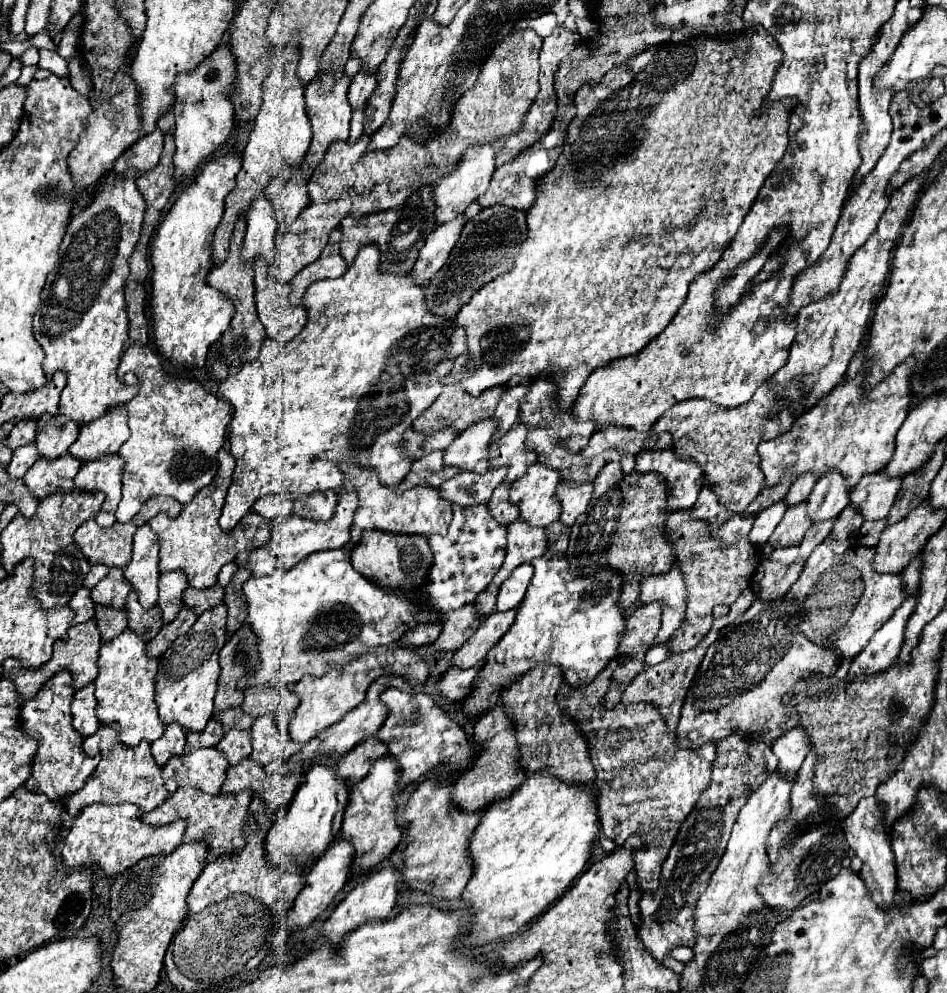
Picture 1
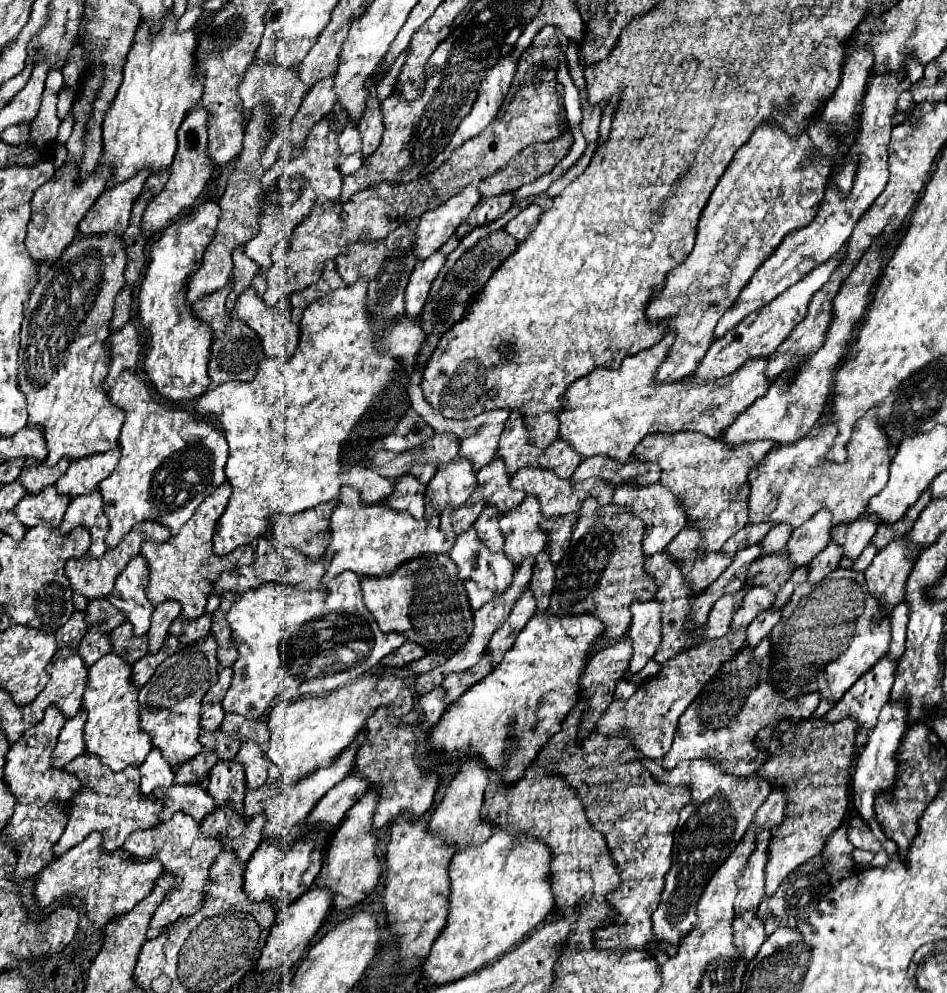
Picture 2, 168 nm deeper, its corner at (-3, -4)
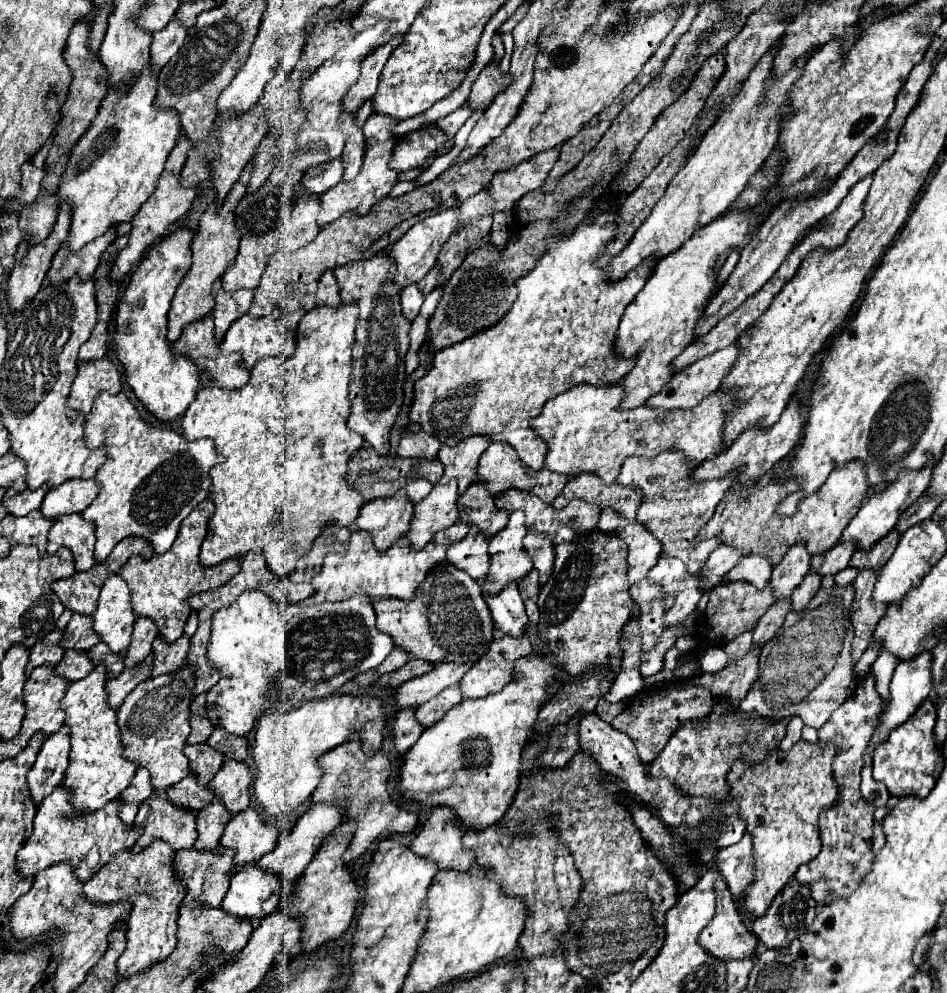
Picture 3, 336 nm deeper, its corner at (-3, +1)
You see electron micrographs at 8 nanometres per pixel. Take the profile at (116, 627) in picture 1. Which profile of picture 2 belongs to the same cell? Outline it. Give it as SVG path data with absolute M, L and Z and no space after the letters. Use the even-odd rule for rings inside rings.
M90 627L88 633L82 637L80 645L78 645L78 655L82 657L84 665L86 667L92 667L100 657L104 657L106 653L110 653L112 649L112 643L106 635L102 635L98 631L98 627Z

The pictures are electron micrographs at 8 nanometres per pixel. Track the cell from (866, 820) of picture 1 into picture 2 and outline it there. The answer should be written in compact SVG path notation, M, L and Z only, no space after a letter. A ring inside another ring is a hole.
M888 701L878 717L876 727L870 731L868 743L864 745L864 751L860 753L860 757L856 759L856 769L854 769L854 777L852 777L852 797L854 797L854 817L850 819L850 843L858 849L868 849L868 851L880 851L880 841L872 835L872 831L868 831L870 819L876 817L874 813L874 797L882 791L886 791L886 787L892 787L896 781L896 751L900 745L900 739L906 731L906 721L908 717L908 709L906 705L902 705L902 701Z

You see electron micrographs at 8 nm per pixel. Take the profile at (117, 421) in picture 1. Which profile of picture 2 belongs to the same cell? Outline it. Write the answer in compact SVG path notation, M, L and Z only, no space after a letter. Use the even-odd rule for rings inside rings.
M120 449L114 453L102 453L102 457L84 457L82 461L70 463L68 471L56 481L56 491L70 499L92 493L118 463L118 453Z

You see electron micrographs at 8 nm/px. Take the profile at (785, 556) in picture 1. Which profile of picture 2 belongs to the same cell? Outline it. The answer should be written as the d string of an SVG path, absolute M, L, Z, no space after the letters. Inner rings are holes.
M752 587L752 589L746 593L746 597L744 597L742 607L734 613L730 631L750 625L750 623L752 623L762 611L766 611L772 603L774 603L774 595L772 595L766 587Z

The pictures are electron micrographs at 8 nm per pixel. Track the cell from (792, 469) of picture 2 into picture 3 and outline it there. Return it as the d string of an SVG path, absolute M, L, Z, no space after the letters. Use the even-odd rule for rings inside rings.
M850 460L842 468L834 468L834 472L830 472L828 480L822 484L822 488L818 492L802 498L798 502L798 510L794 516L778 514L776 510L778 510L780 502L786 496L798 492L800 488L802 488L802 484L790 472L780 474L780 476L772 474L772 478L766 484L756 482L748 488L742 488L738 492L736 502L728 502L724 498L724 502L716 506L712 520L708 520L708 524L700 530L698 538L704 540L704 538L720 536L724 544L736 546L738 550L742 550L744 556L762 554L762 556L768 556L772 560L772 564L778 564L782 560L782 556L786 554L786 550L798 540L806 542L810 554L822 554L840 542L844 528L848 526L848 522L856 516L856 512L864 504L870 484L868 484L868 474L866 474L864 462Z

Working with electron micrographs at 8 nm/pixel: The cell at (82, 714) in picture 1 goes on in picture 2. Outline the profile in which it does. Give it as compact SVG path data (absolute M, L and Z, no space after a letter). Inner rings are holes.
M78 713L76 717L68 719L60 731L58 745L52 751L52 763L56 769L62 769L66 763L70 763L74 757L84 753L84 741L82 741L82 725L86 723L86 715Z

